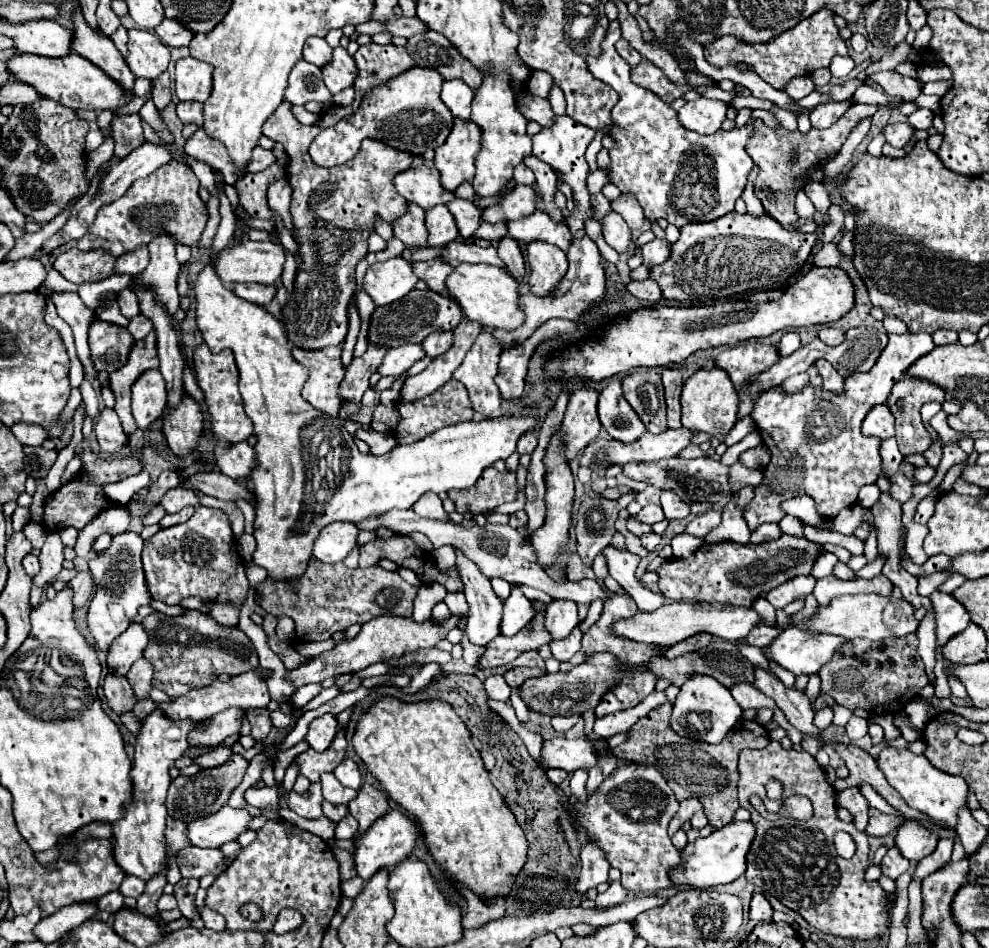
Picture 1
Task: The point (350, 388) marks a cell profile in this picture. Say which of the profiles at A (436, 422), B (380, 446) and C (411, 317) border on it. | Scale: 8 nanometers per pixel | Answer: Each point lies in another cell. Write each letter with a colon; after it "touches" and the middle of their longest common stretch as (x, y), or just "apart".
A: apart
B: apart
C: touches (378, 347)

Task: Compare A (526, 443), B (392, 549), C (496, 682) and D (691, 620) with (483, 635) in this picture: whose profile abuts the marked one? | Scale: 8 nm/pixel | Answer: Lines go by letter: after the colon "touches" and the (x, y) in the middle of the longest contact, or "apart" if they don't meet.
A: apart
B: touches (460, 577)
C: apart
D: apart

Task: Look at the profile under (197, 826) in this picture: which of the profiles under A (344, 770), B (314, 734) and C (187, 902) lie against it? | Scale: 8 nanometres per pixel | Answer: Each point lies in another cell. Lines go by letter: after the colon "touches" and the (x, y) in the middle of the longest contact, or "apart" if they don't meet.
A: apart
B: apart
C: apart

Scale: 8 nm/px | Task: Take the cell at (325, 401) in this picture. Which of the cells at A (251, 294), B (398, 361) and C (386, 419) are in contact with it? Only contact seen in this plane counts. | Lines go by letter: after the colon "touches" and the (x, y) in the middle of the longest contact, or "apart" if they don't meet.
A: apart
B: apart
C: apart

